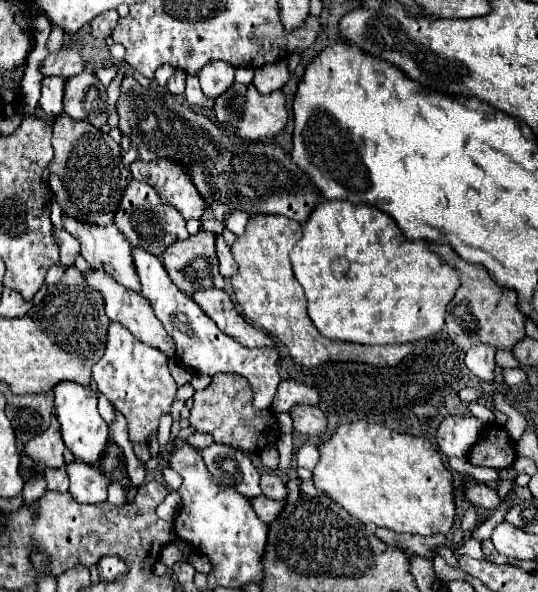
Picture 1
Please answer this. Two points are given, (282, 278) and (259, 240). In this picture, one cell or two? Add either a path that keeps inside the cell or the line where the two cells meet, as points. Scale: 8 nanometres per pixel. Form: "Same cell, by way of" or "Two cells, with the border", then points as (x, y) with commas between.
Same cell, by way of (262, 262)

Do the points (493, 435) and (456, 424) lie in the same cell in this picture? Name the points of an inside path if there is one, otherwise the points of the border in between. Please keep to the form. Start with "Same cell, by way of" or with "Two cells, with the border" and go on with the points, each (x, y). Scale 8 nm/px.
Two cells, with the border (467, 458), (474, 443), (482, 436), (486, 425)

